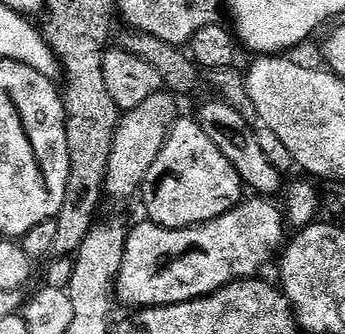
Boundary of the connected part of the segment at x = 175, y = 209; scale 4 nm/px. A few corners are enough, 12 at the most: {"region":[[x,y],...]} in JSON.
{"region":[[193,118],[173,125],[139,200],[190,228],[242,199],[235,166]]}

